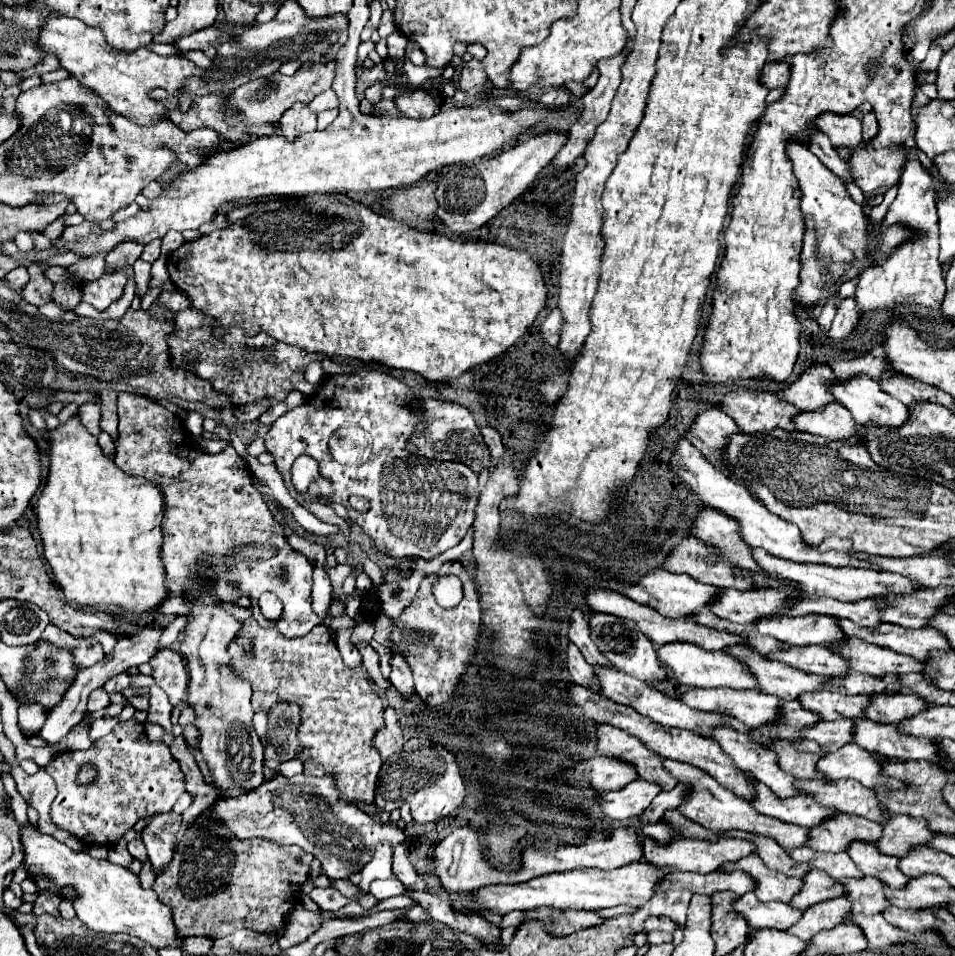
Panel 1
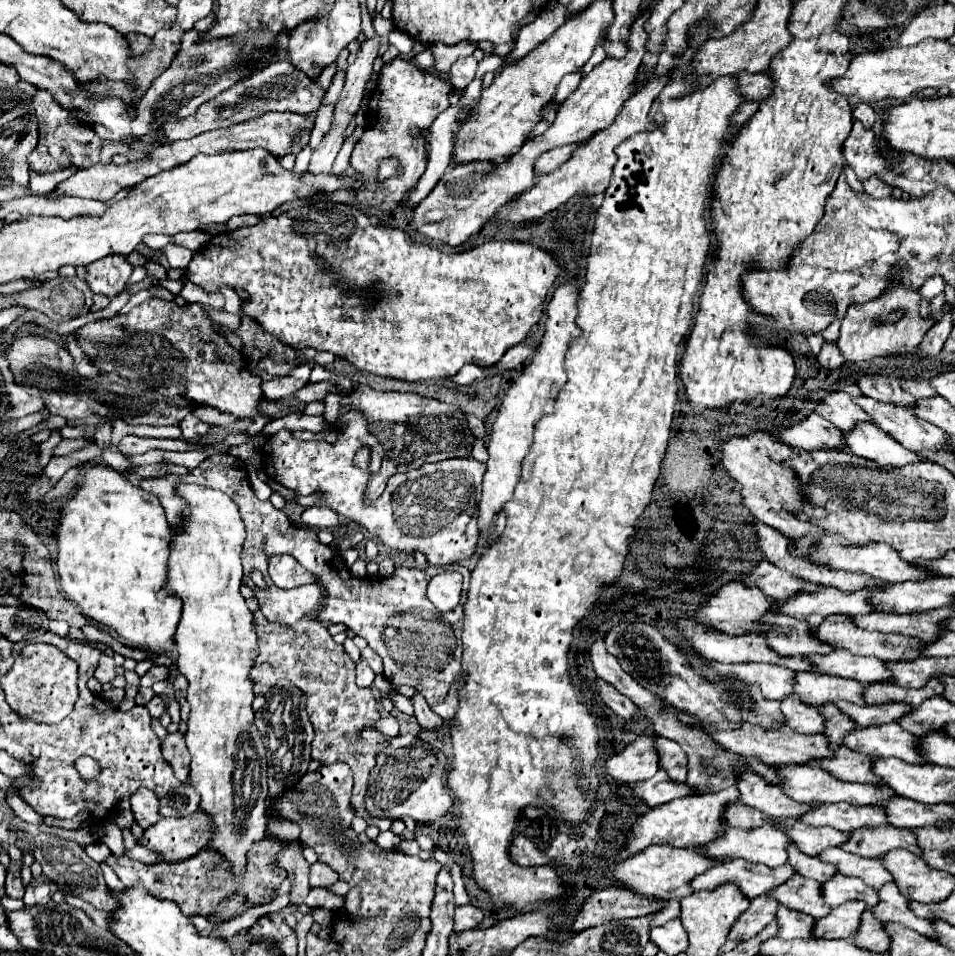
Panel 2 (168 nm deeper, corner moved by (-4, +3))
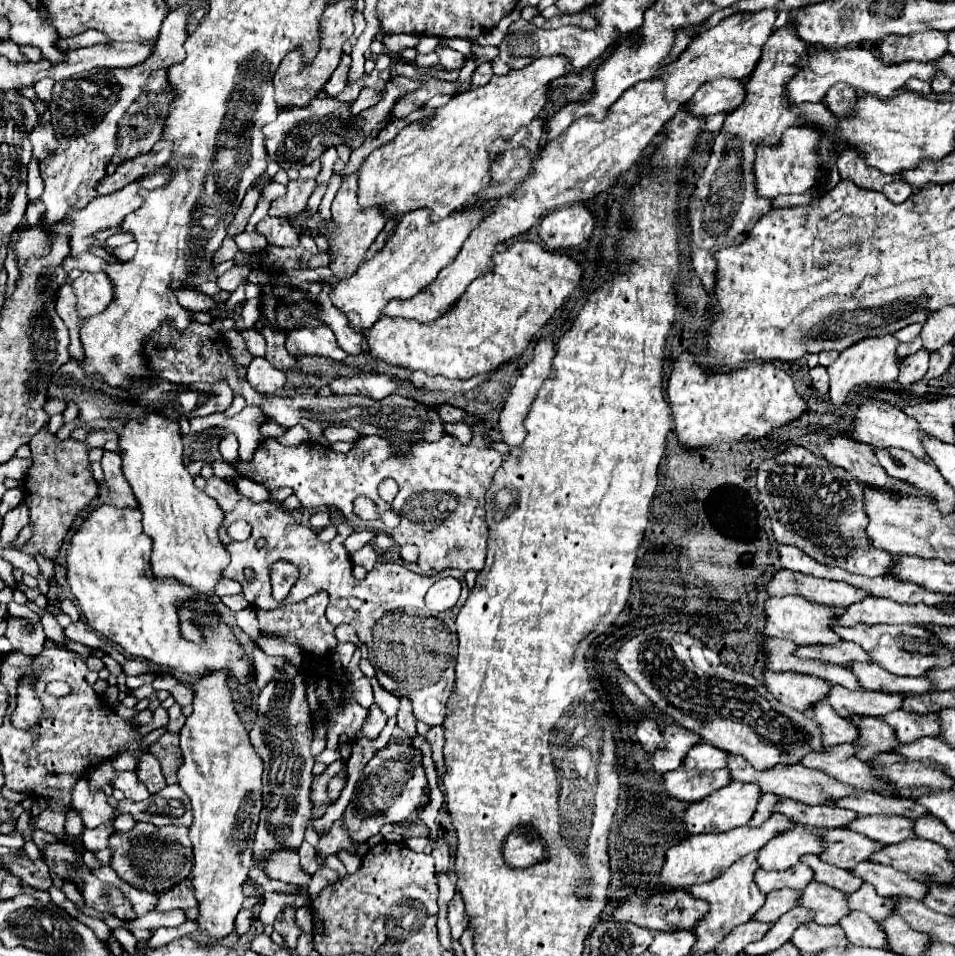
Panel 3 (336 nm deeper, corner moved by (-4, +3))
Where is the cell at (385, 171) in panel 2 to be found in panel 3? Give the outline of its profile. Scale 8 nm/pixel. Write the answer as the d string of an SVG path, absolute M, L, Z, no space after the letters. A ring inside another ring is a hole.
M564 56L538 58L534 64L528 64L528 66L524 66L522 70L510 70L506 76L492 76L492 80L490 80L486 86L472 86L472 88L468 88L468 90L464 90L464 92L454 94L448 104L436 108L436 112L434 112L432 118L428 118L428 120L418 120L418 122L410 122L406 128L402 128L402 130L398 132L398 136L396 136L390 144L384 144L384 146L376 148L370 156L364 158L364 162L362 162L360 170L358 170L358 204L360 204L360 208L366 210L366 208L374 208L374 206L376 206L376 208L380 208L388 218L404 216L404 214L412 212L414 208L416 208L416 210L418 210L418 208L430 208L430 214L432 214L430 218L446 218L446 216L452 214L454 210L462 208L476 192L488 188L488 184L490 184L490 160L488 160L488 152L486 152L488 144L494 142L496 138L508 140L508 138L512 138L512 136L516 134L518 128L530 124L530 122L540 114L540 110L542 110L544 104L546 104L546 94L548 94L548 84L550 84L550 80L560 78L560 76L566 74L568 70L570 70L570 62L568 62Z

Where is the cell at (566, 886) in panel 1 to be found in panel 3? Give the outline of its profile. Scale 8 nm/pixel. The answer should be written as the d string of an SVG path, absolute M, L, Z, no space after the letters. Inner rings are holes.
M774 812L762 826L756 826L756 828L746 824L742 828L734 828L722 834L696 834L690 840L684 840L668 850L666 862L662 868L662 882L672 886L692 886L692 884L710 882L712 878L718 878L722 870L730 868L738 858L760 850L770 838L774 838L774 834L782 834L792 826L794 822L790 818L786 818L782 812Z

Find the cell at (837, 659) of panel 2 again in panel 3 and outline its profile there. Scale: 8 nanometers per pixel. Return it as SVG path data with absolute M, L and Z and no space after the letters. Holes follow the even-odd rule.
M876 662L854 664L850 666L850 670L858 676L860 686L864 686L866 690L878 690L888 694L914 694L914 696L928 694L934 690L930 678L902 678L886 672Z

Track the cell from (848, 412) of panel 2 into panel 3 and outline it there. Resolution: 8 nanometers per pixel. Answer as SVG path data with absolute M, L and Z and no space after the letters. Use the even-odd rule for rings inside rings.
M868 402L864 406L858 408L858 416L854 420L854 440L858 442L866 442L874 448L880 448L880 450L892 450L892 448L900 448L900 450L906 450L910 454L914 454L916 458L920 460L928 460L926 452L924 452L924 446L922 446L922 438L926 436L926 432L918 426L918 422L910 416L906 416L900 408L896 406L890 406L886 402Z

